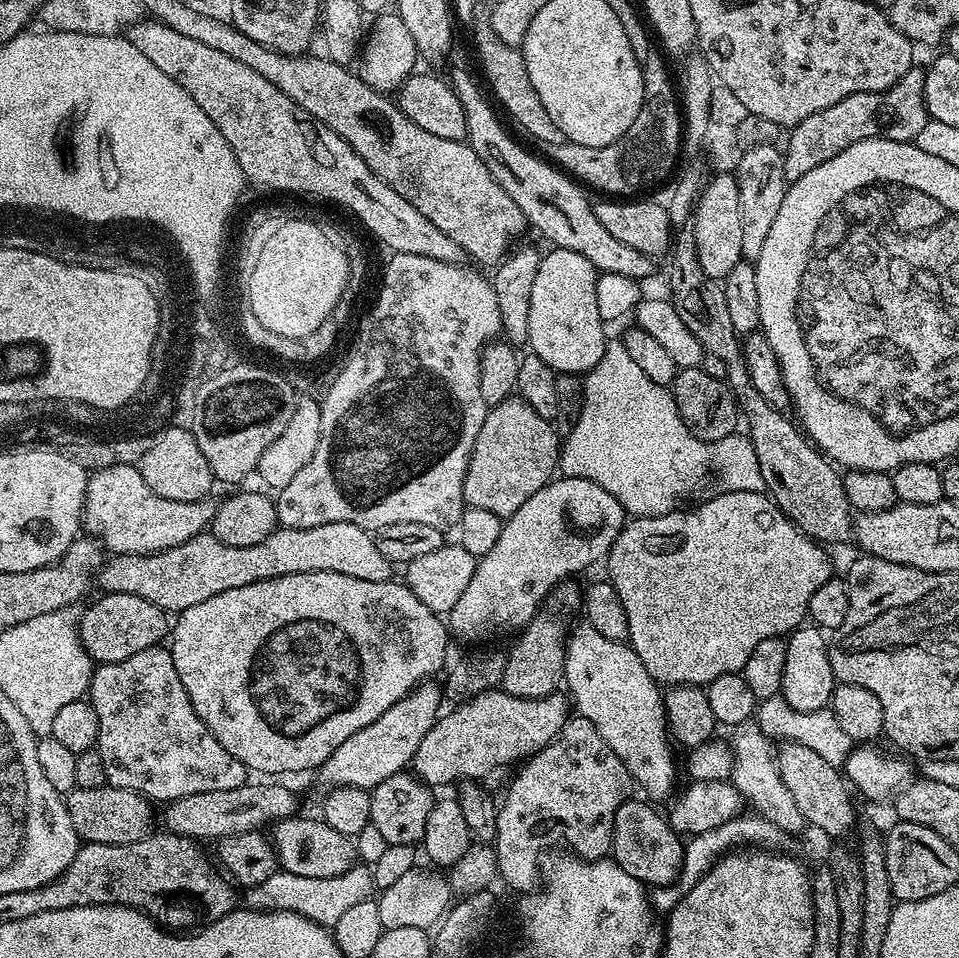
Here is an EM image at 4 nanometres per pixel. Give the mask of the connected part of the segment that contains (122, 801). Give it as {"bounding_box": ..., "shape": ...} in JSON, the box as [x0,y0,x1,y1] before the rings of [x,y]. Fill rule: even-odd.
{"bounding_box":[65,783,152,845],"shape":[[[110,783],[93,789],[75,787],[67,793],[65,804],[77,836],[85,843],[126,845],[141,840],[152,830],[151,801],[136,791],[114,787]]]}

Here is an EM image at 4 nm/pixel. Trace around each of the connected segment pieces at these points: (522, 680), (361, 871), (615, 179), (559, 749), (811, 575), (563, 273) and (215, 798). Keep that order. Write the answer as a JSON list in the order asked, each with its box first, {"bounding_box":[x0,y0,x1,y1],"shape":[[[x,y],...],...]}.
[{"bounding_box":[500,614,566,698],"shape":[[[538,614],[525,628],[520,629],[518,635],[511,641],[512,649],[507,649],[500,688],[503,691],[514,694],[518,698],[542,698],[551,696],[561,687],[564,679],[564,663],[566,662],[566,627],[556,616],[544,616]]]},{"bounding_box":[245,864,375,928],"shape":[[[354,864],[351,870],[334,878],[309,878],[279,869],[270,878],[245,891],[245,905],[257,911],[296,912],[327,928],[332,928],[349,908],[369,900],[375,893],[373,869]]]},{"bounding_box":[546,41,682,198],"shape":[[[649,41],[645,45],[645,53],[642,55],[642,57],[639,59],[640,61],[640,69],[642,70],[642,74],[644,75],[644,111],[643,115],[646,117],[648,116],[648,136],[636,136],[637,134],[629,134],[627,136],[623,136],[622,138],[618,138],[618,142],[614,142],[610,146],[602,146],[601,148],[595,148],[594,146],[578,146],[577,144],[570,144],[570,143],[562,143],[562,144],[550,144],[547,145],[546,148],[546,156],[549,161],[552,162],[552,164],[556,165],[557,168],[563,170],[572,178],[572,180],[579,182],[581,185],[587,186],[589,188],[597,188],[598,191],[604,192],[600,194],[607,194],[609,197],[612,198],[632,198],[637,195],[636,192],[644,187],[647,186],[647,184],[650,184],[656,180],[660,180],[672,172],[672,167],[676,164],[676,155],[679,154],[679,152],[682,152],[682,108],[681,105],[678,103],[678,92],[676,89],[676,92],[674,89],[672,89],[672,80],[670,77],[668,77],[668,68],[666,65],[664,65],[664,60],[662,57],[659,56],[658,53],[656,53],[656,48],[653,46],[653,43]]]},{"bounding_box":[494,714,634,894],"shape":[[[578,714],[569,715],[568,720],[562,726],[562,730],[545,746],[540,752],[529,756],[527,760],[519,765],[516,777],[512,780],[512,785],[508,788],[508,793],[501,799],[498,804],[496,813],[496,839],[494,841],[494,851],[496,856],[496,870],[499,879],[504,879],[510,887],[516,891],[516,894],[527,894],[537,887],[536,879],[540,876],[540,855],[547,848],[552,848],[555,844],[565,844],[565,849],[571,850],[582,860],[603,860],[611,853],[612,850],[612,831],[614,830],[614,814],[618,810],[618,806],[622,806],[622,802],[629,799],[630,792],[628,787],[633,787],[634,781],[628,773],[628,767],[622,762],[622,758],[618,758],[618,754],[614,754],[614,750],[610,750],[610,746],[606,746],[606,742],[602,738],[602,734],[598,734],[598,730],[594,726],[594,722],[590,722],[586,718],[582,718]]]},{"bounding_box":[606,491,834,686],"shape":[[[721,491],[719,495],[710,497],[705,504],[700,504],[689,512],[677,510],[661,516],[641,516],[629,519],[616,541],[612,543],[612,549],[608,551],[606,557],[606,565],[608,564],[606,579],[614,586],[614,590],[618,590],[618,598],[622,598],[622,606],[626,610],[627,643],[632,645],[638,658],[642,658],[642,666],[646,666],[650,678],[654,678],[661,686],[674,684],[707,686],[719,675],[731,672],[743,673],[746,658],[750,658],[750,653],[758,647],[758,642],[766,642],[766,638],[775,636],[787,637],[805,623],[814,590],[818,590],[818,586],[822,586],[834,576],[832,564],[828,561],[827,554],[823,552],[825,549],[819,543],[810,542],[809,537],[789,520],[788,515],[772,501],[771,496],[764,492],[726,491]]]},{"bounding_box":[527,248,607,375],"shape":[[[557,248],[541,257],[538,275],[534,278],[530,292],[530,314],[528,315],[527,332],[531,353],[542,358],[556,373],[572,375],[586,374],[597,365],[605,353],[607,337],[604,336],[606,322],[601,318],[596,301],[596,284],[598,271],[590,260],[576,252]]]},{"bounding_box":[163,782,297,842],"shape":[[[249,782],[238,786],[234,790],[206,790],[206,794],[186,794],[186,798],[178,798],[167,805],[164,812],[163,827],[167,831],[179,836],[189,836],[197,842],[215,842],[222,836],[233,836],[243,832],[254,832],[267,829],[277,820],[285,820],[287,816],[297,815],[296,796],[284,784],[280,782],[268,782],[272,784],[255,784]]]}]

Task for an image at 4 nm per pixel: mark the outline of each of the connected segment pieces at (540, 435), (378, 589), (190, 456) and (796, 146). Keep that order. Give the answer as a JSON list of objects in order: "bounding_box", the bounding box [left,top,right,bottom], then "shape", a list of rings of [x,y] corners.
[{"bounding_box":[464,394,562,518],"shape":[[[513,394],[502,402],[491,405],[470,454],[464,479],[465,505],[478,510],[490,510],[490,514],[498,514],[501,518],[512,516],[514,510],[518,510],[518,506],[526,502],[526,498],[538,494],[538,490],[542,490],[542,486],[546,486],[557,475],[561,447],[562,436],[556,431],[555,423],[542,418],[542,414],[537,414],[534,406],[527,404],[519,394]]]},{"bounding_box":[170,572,450,778],"shape":[[[307,572],[306,574],[286,574],[282,578],[270,578],[262,582],[254,582],[250,586],[238,586],[238,590],[222,590],[222,594],[214,594],[214,598],[206,598],[206,602],[198,602],[198,606],[190,606],[175,617],[170,628],[170,651],[174,658],[174,670],[178,670],[178,678],[182,686],[186,686],[186,694],[202,722],[242,762],[249,773],[269,772],[269,777],[276,778],[279,772],[308,772],[319,769],[321,764],[350,738],[350,734],[358,734],[374,718],[382,718],[394,702],[408,695],[417,684],[423,684],[440,667],[445,667],[444,659],[448,656],[448,640],[450,632],[445,621],[437,613],[430,610],[408,588],[407,583],[396,584],[392,580],[386,582],[362,582],[362,578],[350,578],[350,574],[334,574],[333,572]]]},{"bounding_box":[138,427,214,502],"shape":[[[165,427],[148,445],[138,467],[142,478],[146,478],[146,486],[150,486],[154,494],[162,494],[162,498],[174,498],[174,502],[205,499],[214,485],[210,462],[206,462],[202,450],[198,450],[198,442],[194,442],[194,434],[187,427]]]},{"bounding_box":[782,66,930,182],"shape":[[[914,66],[906,70],[890,90],[850,94],[850,98],[842,98],[842,102],[834,102],[834,106],[826,106],[826,110],[818,110],[818,114],[802,118],[802,122],[787,133],[788,145],[782,148],[784,173],[789,182],[802,178],[802,174],[810,174],[810,170],[814,170],[814,166],[822,166],[822,162],[830,162],[834,154],[842,154],[842,150],[854,146],[854,142],[915,141],[930,118],[924,101],[924,74],[923,67]]]}]

